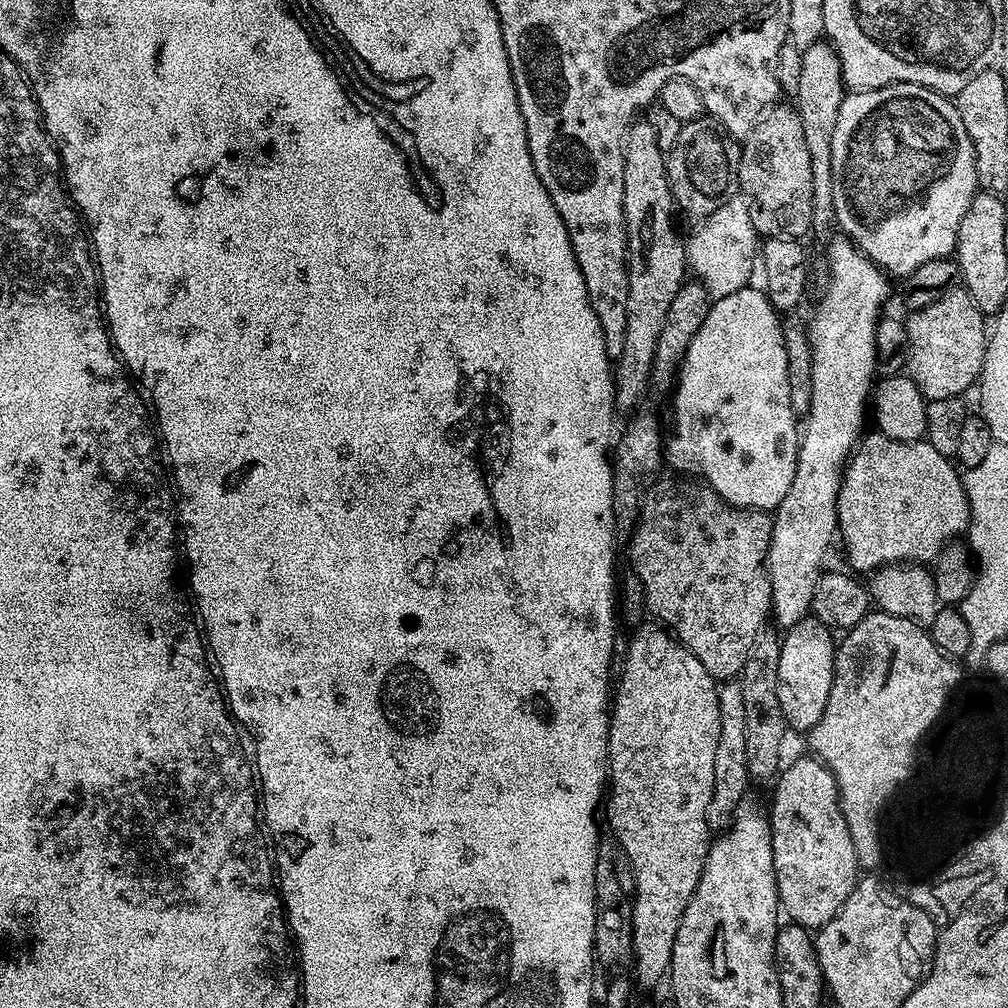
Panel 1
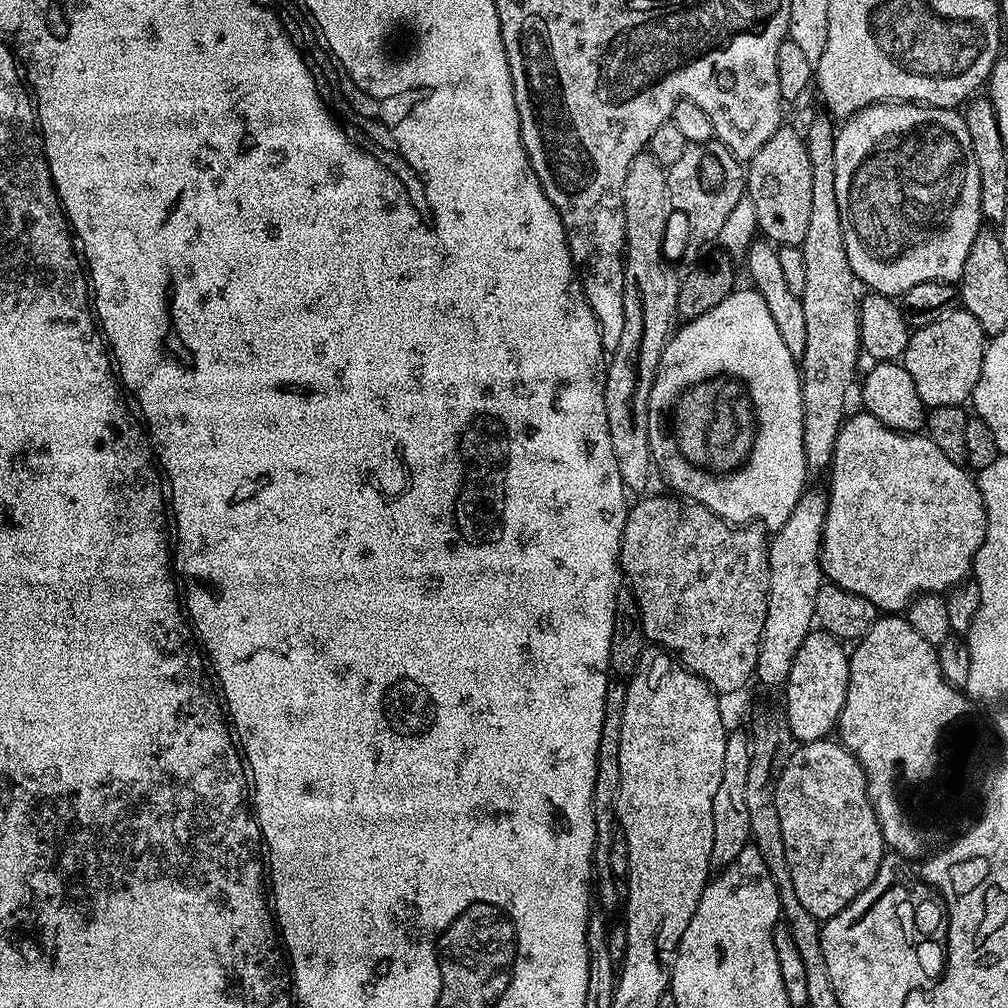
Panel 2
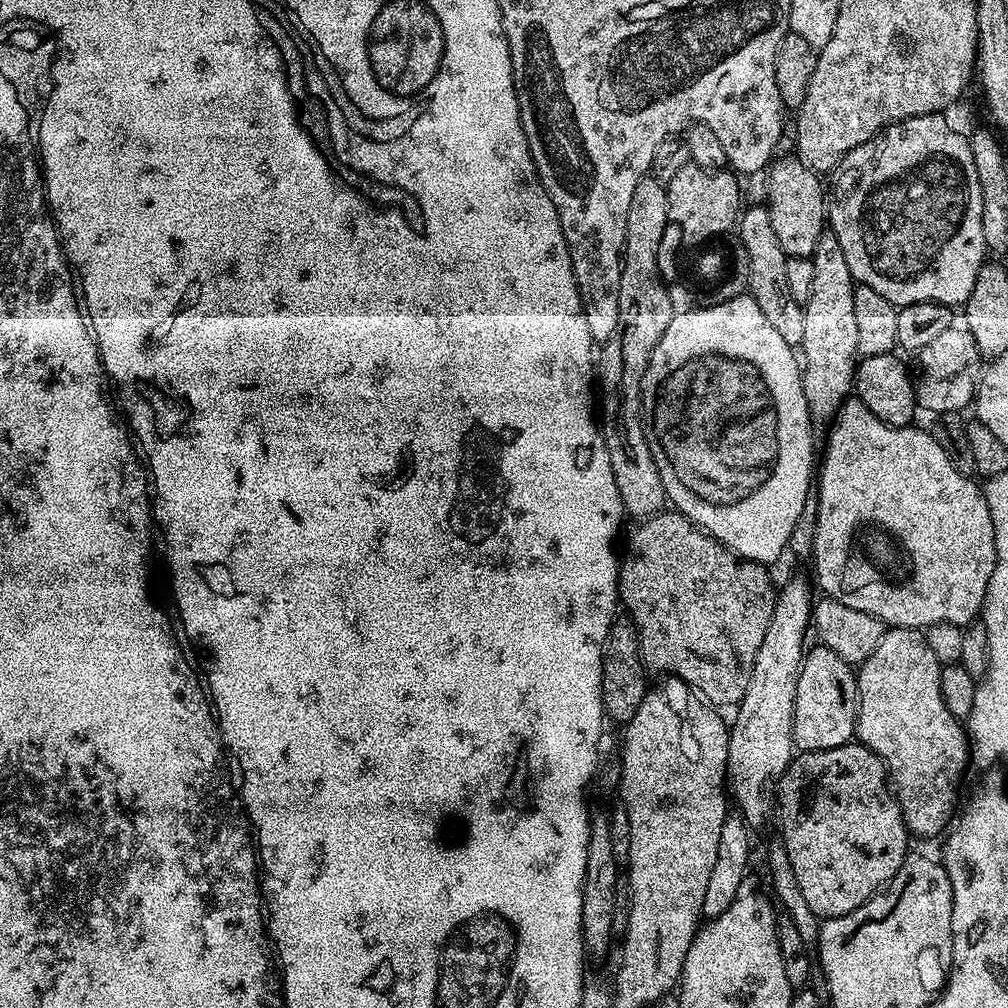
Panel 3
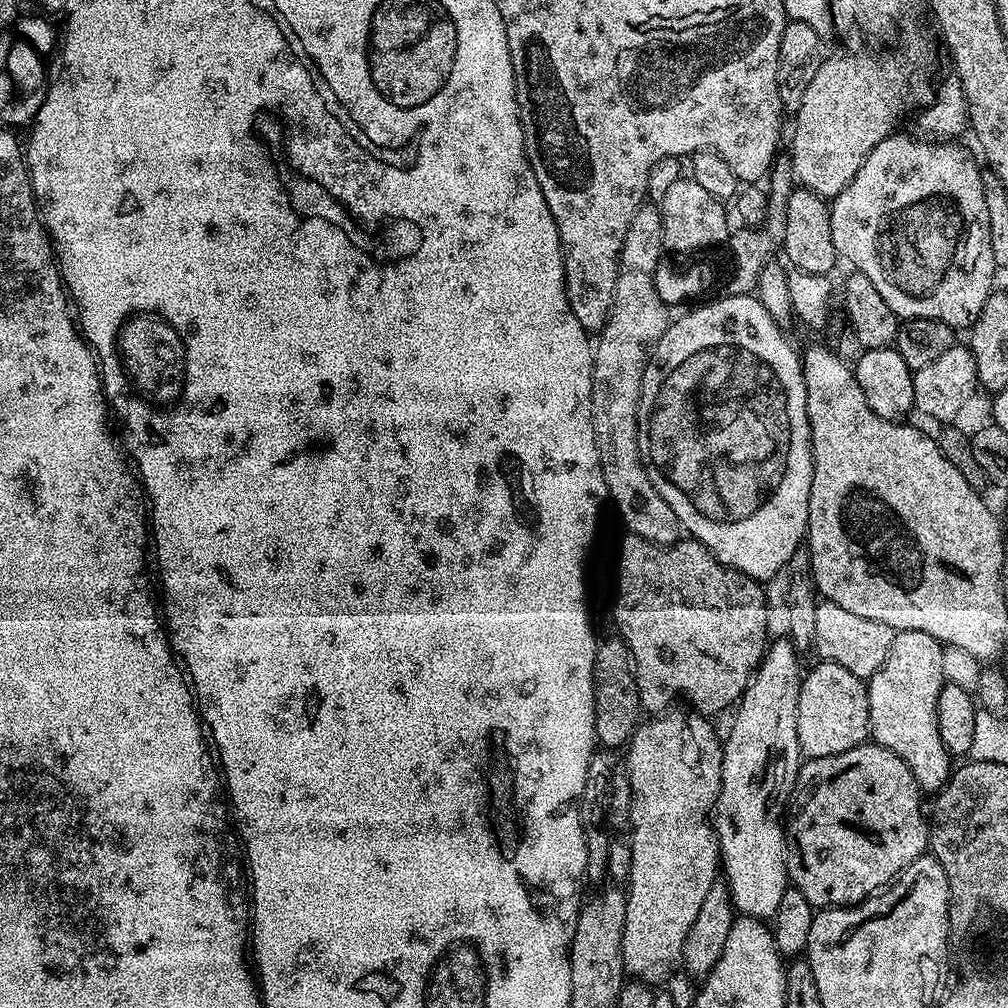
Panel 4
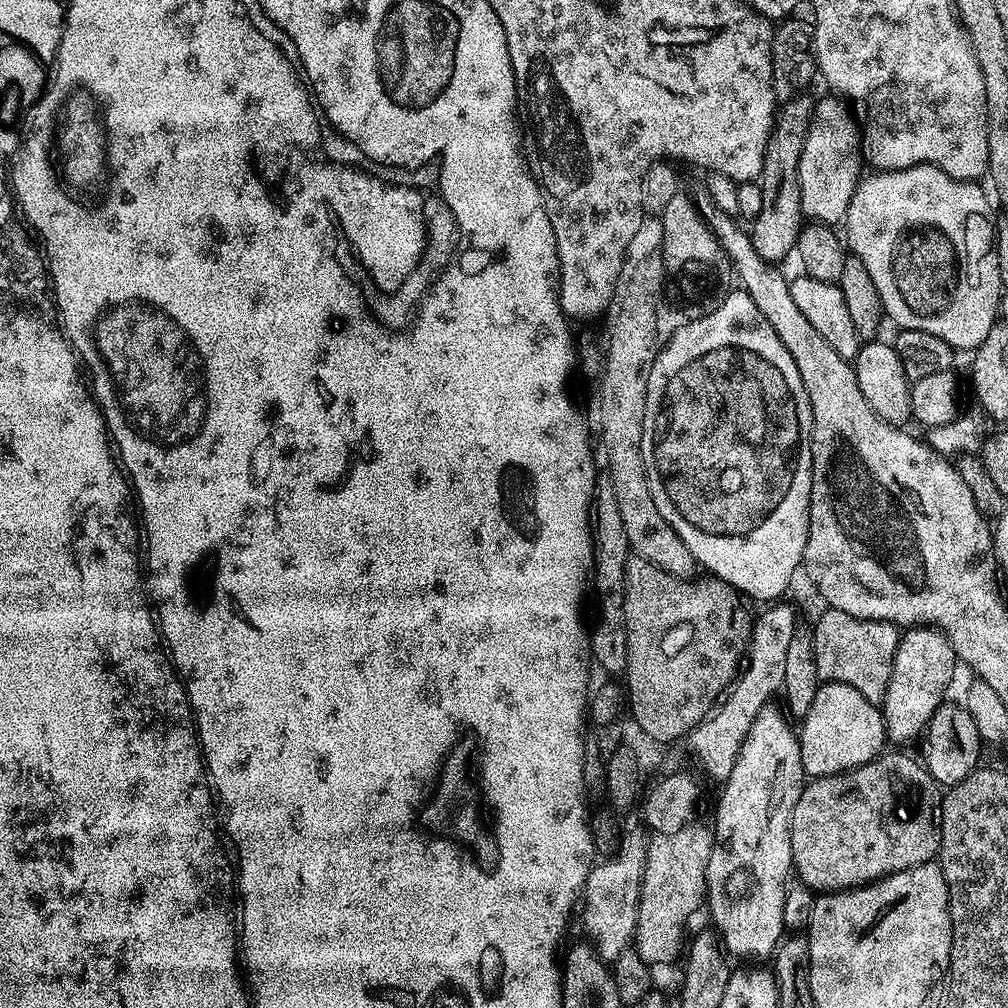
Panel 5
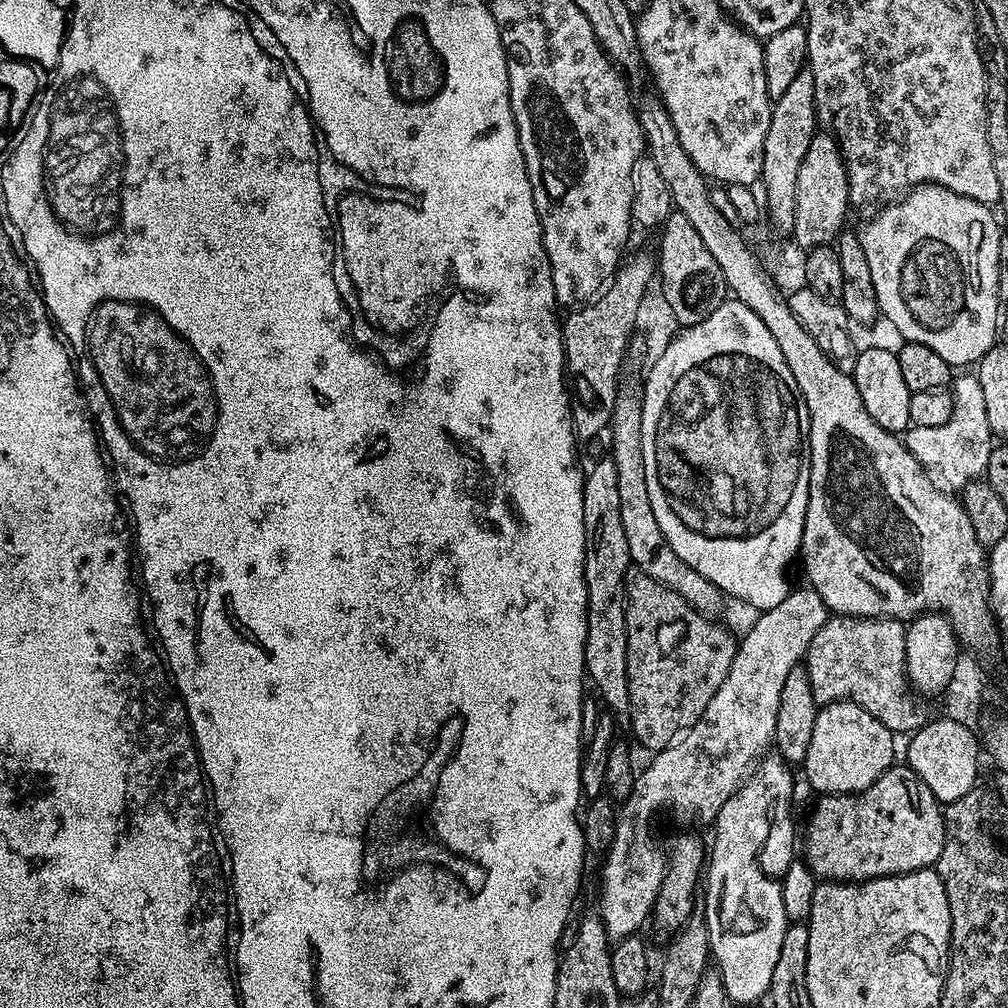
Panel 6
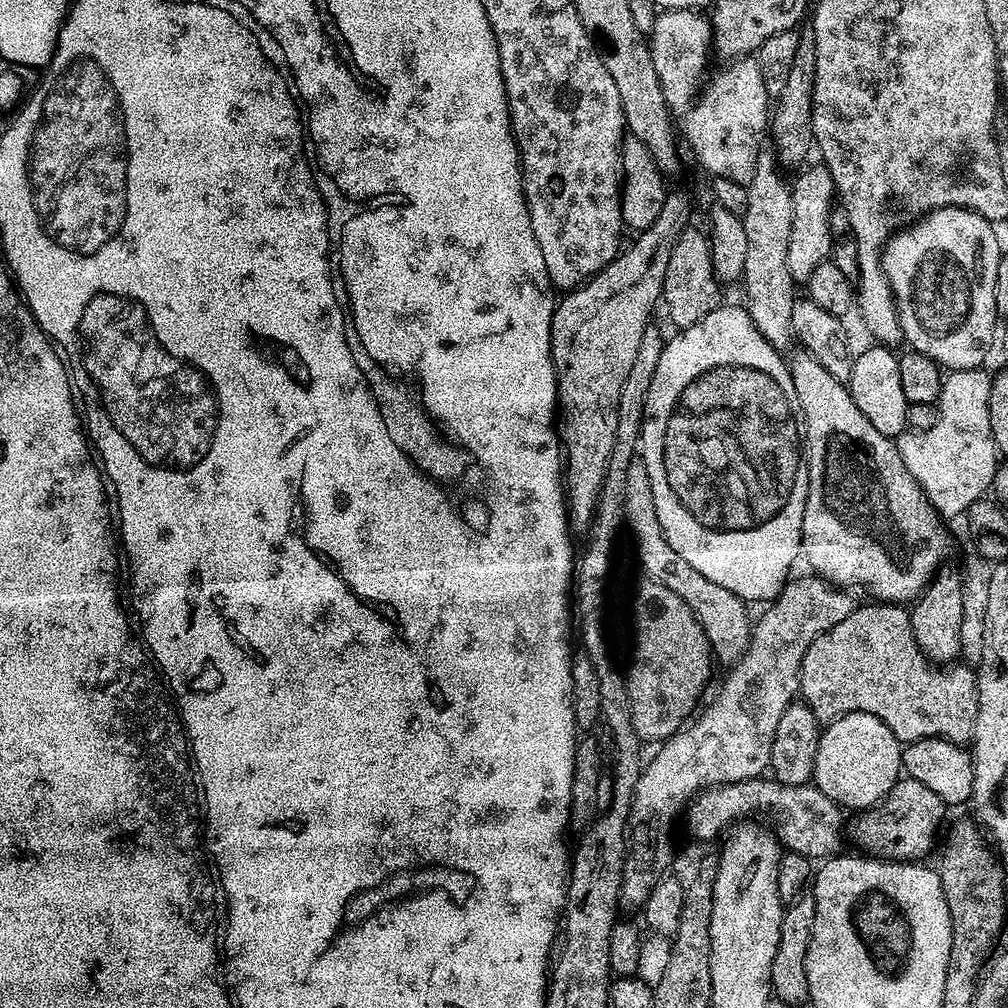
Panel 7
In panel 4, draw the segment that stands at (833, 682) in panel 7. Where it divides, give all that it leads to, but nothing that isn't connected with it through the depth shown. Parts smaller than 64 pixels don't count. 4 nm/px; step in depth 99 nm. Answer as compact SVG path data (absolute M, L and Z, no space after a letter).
M821 599L817 606L814 627L814 652L820 660L829 660L838 666L846 666L850 674L859 680L867 681L886 662L886 654L890 654L890 646L896 637L896 629L882 622L874 622L870 618L858 618L858 614L850 614L850 610L842 610L834 602Z

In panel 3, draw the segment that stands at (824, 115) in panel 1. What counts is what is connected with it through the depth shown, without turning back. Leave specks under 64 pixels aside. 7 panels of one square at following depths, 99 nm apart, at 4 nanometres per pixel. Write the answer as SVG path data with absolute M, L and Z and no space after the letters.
M825 232L821 235L815 254L810 259L814 266L814 281L810 298L804 305L804 336L800 350L807 410L813 427L820 430L829 427L836 419L855 385L860 356L857 350L858 326L854 315L853 290L856 283L835 234Z

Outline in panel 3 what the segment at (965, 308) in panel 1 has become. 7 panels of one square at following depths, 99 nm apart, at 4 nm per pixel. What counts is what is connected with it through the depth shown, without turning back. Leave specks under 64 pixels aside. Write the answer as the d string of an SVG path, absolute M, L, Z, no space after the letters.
M953 326L942 330L942 334L938 334L938 338L934 338L934 342L930 342L930 346L926 346L915 357L916 364L920 369L914 372L914 387L916 390L916 399L919 407L924 408L928 412L936 412L935 414L956 414L973 403L976 389L979 385L982 375L982 357L978 350L978 342L974 342L974 334L970 334L967 328L963 326Z

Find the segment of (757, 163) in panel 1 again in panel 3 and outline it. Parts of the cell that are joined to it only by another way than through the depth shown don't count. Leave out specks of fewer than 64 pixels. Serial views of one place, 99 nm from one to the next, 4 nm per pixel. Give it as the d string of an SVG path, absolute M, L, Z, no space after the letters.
M795 155L773 159L767 169L768 200L766 207L770 223L781 242L782 250L787 257L815 254L819 238L826 232L826 192L820 185L821 177Z

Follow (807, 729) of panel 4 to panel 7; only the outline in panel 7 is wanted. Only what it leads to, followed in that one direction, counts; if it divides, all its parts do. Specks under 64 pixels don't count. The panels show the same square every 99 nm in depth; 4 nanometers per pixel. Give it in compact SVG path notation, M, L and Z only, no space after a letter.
M845 712L821 731L812 780L841 809L873 808L902 776L902 744L874 714Z

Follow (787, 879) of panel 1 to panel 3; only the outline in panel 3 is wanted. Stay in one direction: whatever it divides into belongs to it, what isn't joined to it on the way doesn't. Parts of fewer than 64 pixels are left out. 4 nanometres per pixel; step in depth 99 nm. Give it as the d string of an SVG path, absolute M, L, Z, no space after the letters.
M849 742L842 746L834 746L830 750L818 750L817 752L800 752L788 765L787 772L780 777L778 789L780 788L780 816L784 819L784 833L782 839L786 850L790 854L790 866L794 866L794 878L798 878L798 886L802 890L802 898L810 902L810 910L821 918L831 918L834 916L845 916L858 906L862 906L871 896L877 895L895 876L896 871L902 866L904 857L909 855L908 840L910 833L904 824L904 816L897 804L895 795L890 794L890 777L883 760L871 752L864 744L859 742Z

